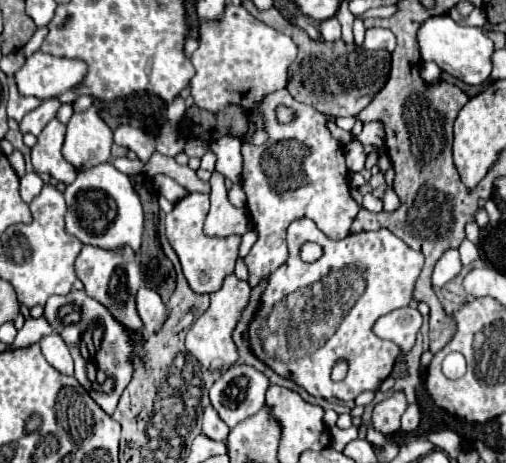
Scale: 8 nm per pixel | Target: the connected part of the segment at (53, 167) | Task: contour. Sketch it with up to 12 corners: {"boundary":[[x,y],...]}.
{"boundary":[[51,119],[31,149],[37,173],[69,185],[77,169],[63,159],[66,125]]}

